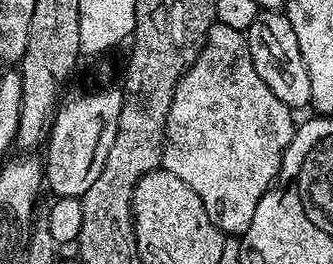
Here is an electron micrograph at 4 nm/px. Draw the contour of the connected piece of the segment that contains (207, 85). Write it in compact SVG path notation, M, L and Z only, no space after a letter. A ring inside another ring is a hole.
M218 22L212 24L207 41L199 51L199 57L187 67L187 72L177 82L173 102L169 106L167 139L163 145L161 167L169 174L177 174L205 206L205 214L219 227L219 231L235 238L253 222L253 210L257 202L275 183L279 175L281 158L289 146L297 127L293 110L281 102L257 74L253 58L249 54L247 37Z

